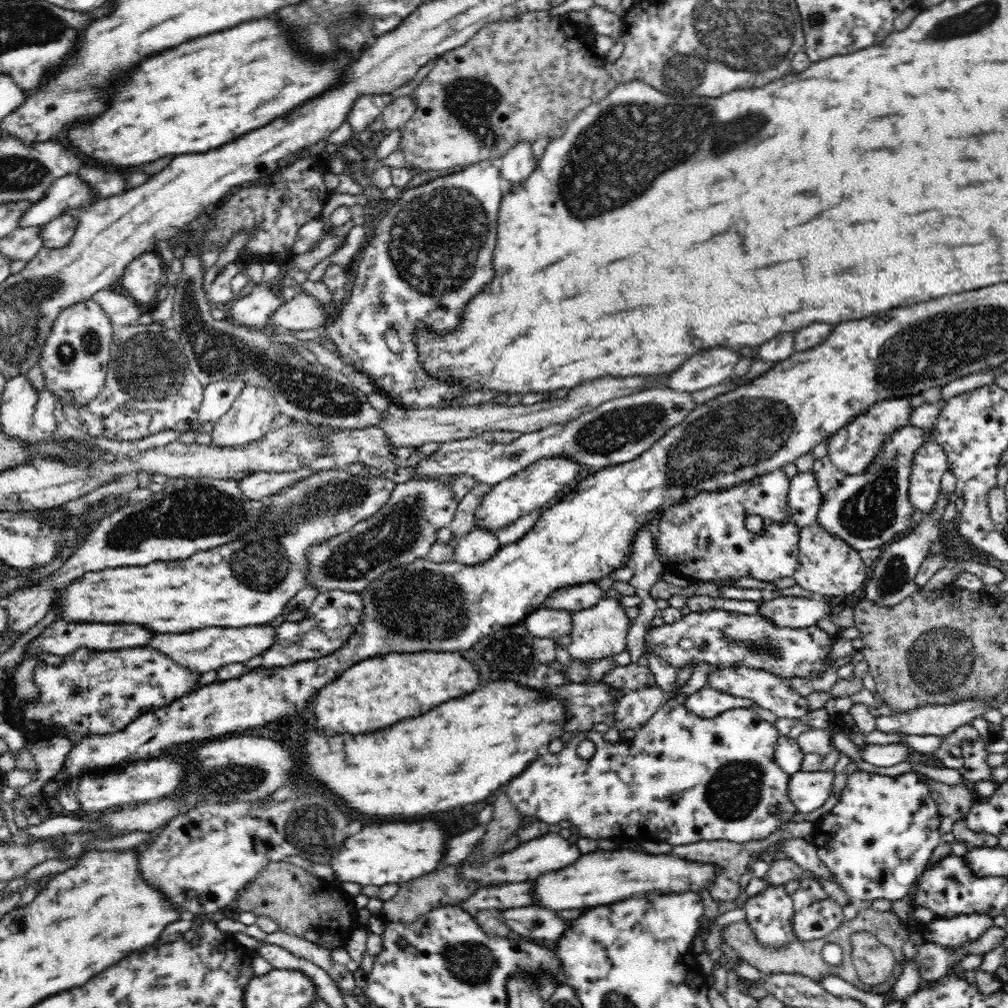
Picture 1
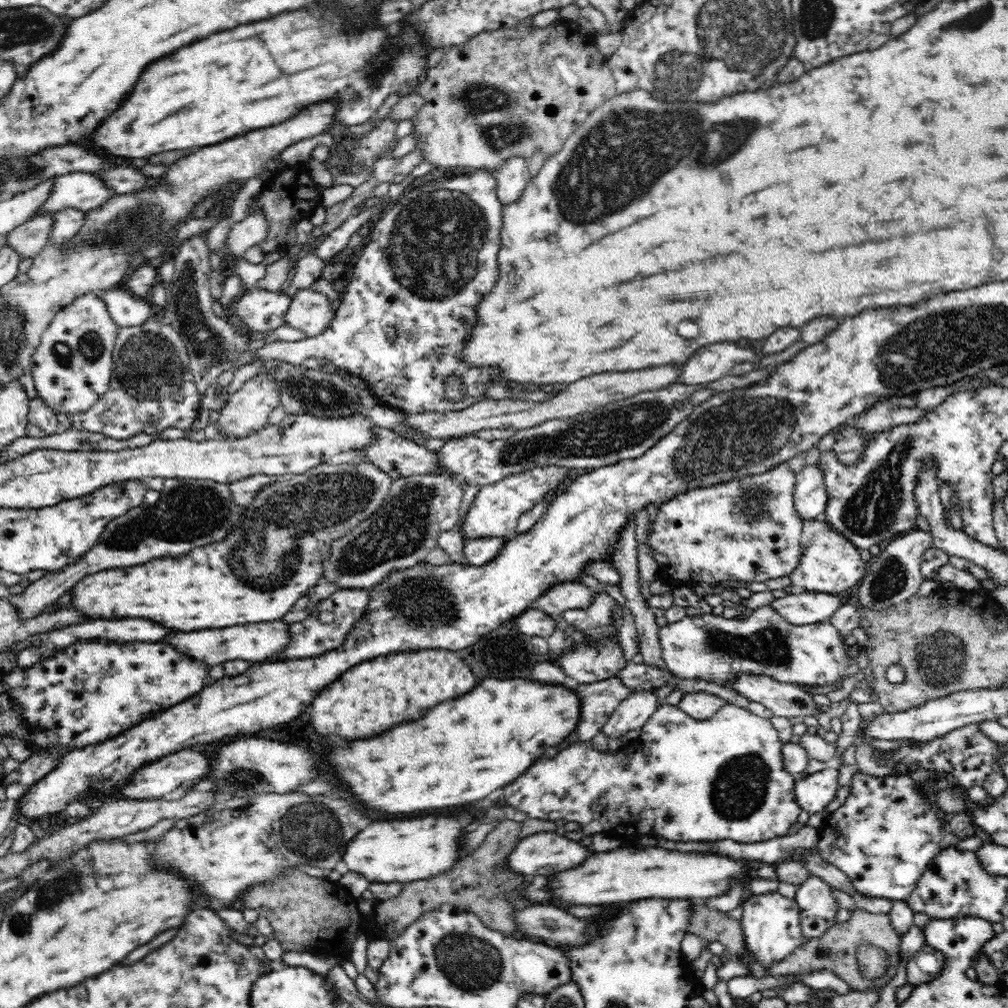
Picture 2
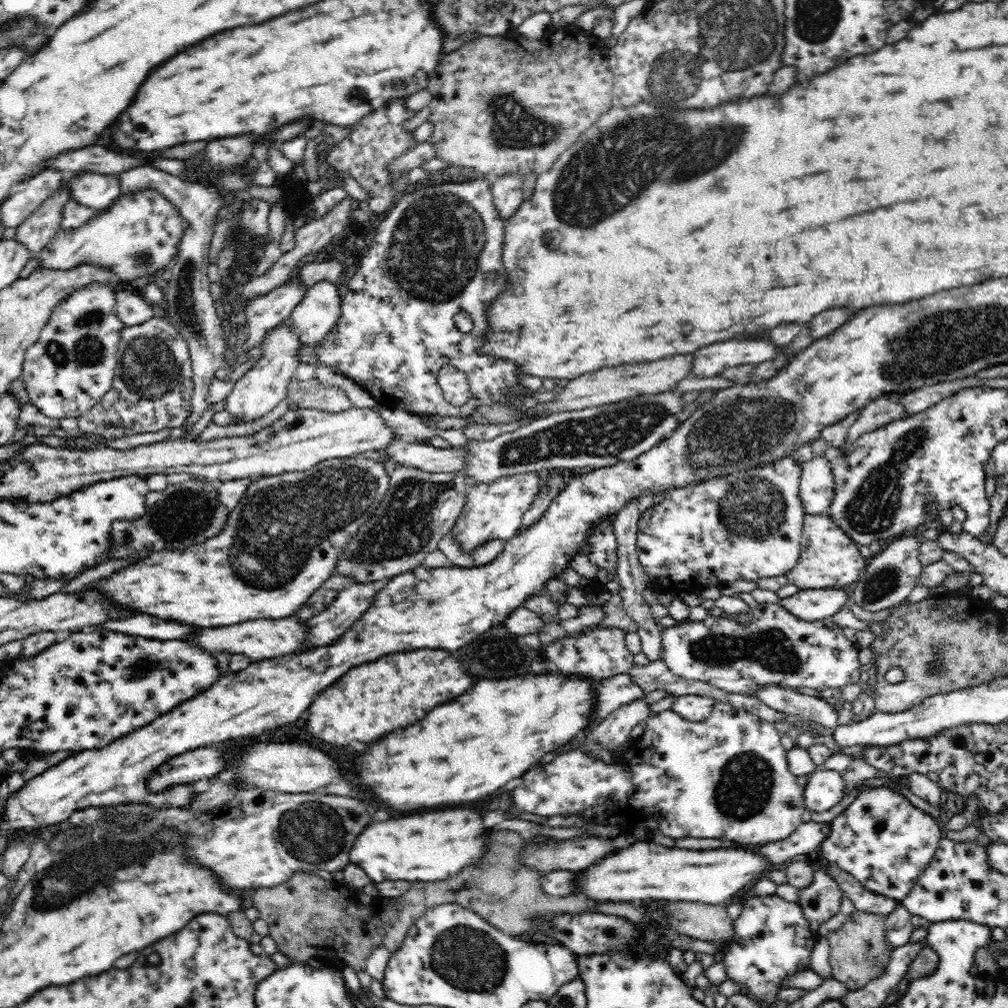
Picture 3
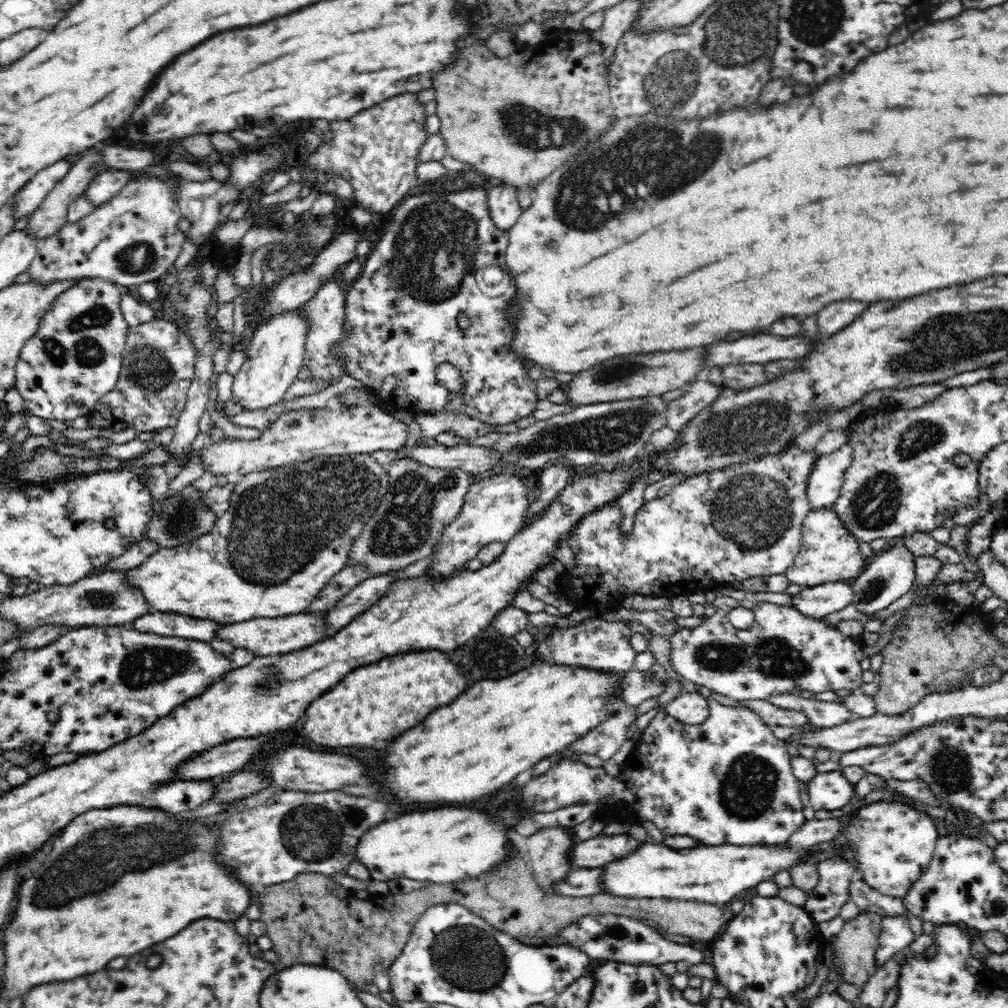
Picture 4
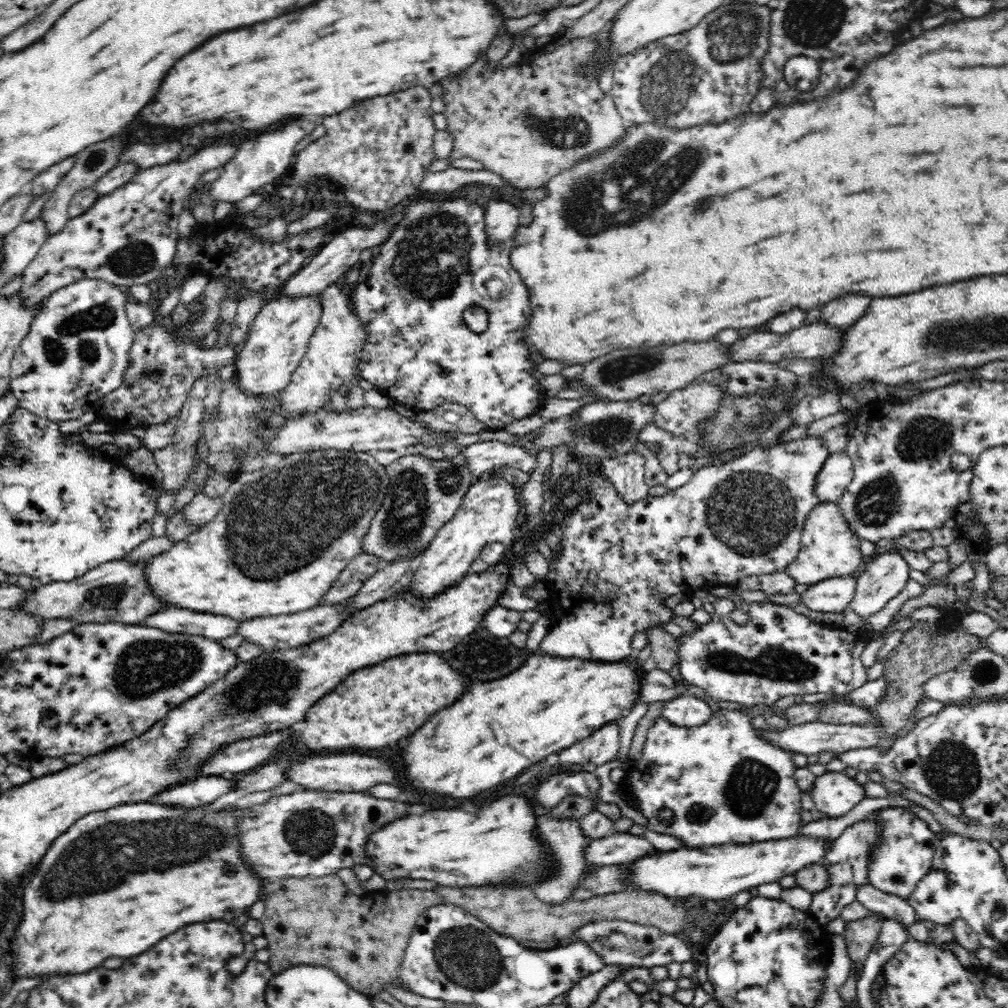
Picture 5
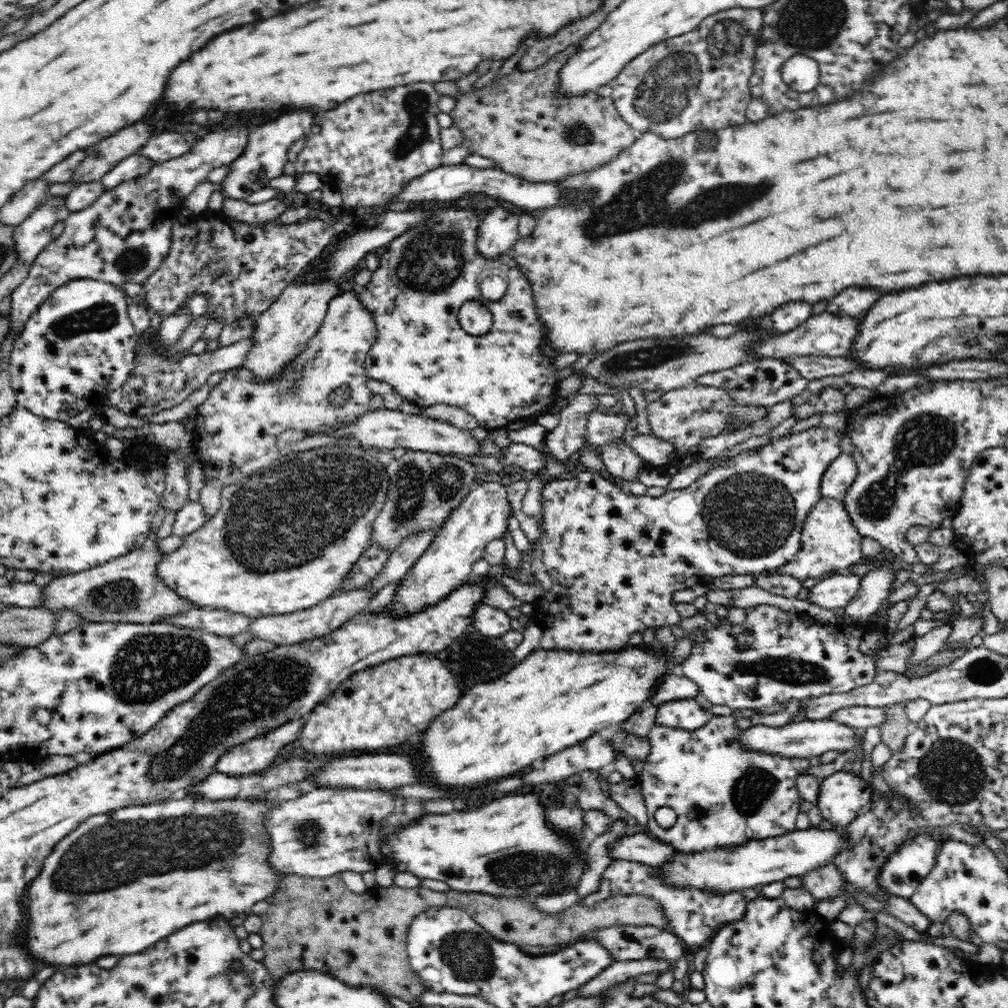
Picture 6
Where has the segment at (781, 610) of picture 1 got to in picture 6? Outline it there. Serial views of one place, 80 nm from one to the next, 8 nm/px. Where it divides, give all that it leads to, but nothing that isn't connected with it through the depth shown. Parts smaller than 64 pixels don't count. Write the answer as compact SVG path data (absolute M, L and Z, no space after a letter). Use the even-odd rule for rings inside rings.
M836 573L826 576L819 584L810 590L808 601L830 610L843 608L854 597L862 586L862 576Z

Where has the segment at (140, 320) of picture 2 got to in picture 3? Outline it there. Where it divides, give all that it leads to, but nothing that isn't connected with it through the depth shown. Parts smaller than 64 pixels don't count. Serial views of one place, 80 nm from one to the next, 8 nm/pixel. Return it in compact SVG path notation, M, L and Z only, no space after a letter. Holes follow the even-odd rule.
M125 287L115 294L115 309L126 327L144 324L150 320L154 316L152 307L134 288Z

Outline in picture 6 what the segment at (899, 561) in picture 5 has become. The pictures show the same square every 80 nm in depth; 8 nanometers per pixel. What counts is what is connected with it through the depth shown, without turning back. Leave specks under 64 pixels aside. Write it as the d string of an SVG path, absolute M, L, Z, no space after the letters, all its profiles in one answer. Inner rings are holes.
M876 570L863 576L862 586L844 607L844 616L857 622L874 615L882 600L889 596L894 576L892 570Z

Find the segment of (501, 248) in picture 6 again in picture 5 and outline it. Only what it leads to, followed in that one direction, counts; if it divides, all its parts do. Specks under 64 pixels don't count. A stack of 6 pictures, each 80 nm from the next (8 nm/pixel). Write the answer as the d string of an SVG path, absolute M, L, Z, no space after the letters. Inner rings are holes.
M504 198L488 202L484 214L488 247L511 240L519 228L518 216L520 216L520 209L504 201Z

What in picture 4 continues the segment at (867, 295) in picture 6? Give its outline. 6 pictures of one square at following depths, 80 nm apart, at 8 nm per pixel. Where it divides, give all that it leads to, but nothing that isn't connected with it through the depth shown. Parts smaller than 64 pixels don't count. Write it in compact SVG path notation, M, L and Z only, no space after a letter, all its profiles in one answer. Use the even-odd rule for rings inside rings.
M840 300L817 312L817 326L822 335L831 336L854 322L868 304L854 300Z

